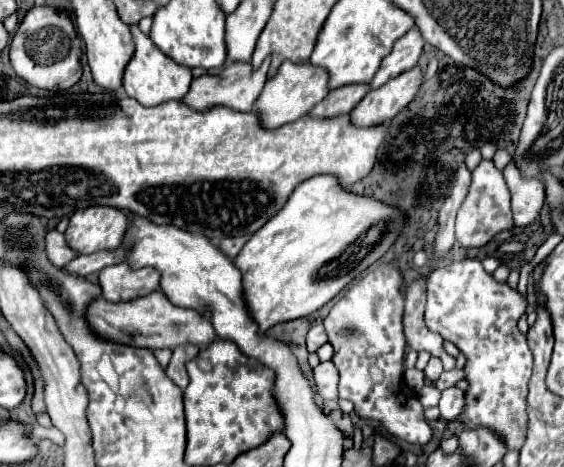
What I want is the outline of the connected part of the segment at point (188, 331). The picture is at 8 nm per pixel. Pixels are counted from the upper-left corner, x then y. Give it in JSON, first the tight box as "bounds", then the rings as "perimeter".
{"bounds":[87,290,217,350],"perimeter":[[[155,290],[147,296],[135,298],[131,302],[121,302],[121,304],[113,304],[103,298],[97,298],[89,304],[87,314],[89,314],[91,330],[95,330],[97,336],[113,340],[117,344],[127,344],[127,346],[141,346],[141,348],[151,348],[151,350],[175,348],[181,342],[207,346],[217,338],[207,318],[203,318],[195,310],[187,310],[187,308],[179,308],[171,304],[171,300],[161,290]]]}

